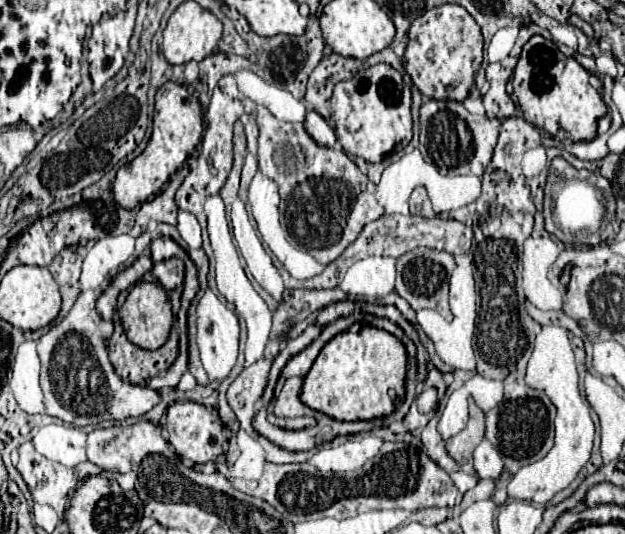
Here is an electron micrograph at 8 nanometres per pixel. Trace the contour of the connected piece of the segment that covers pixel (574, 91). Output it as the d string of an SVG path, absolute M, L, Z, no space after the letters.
M534 35L522 47L512 81L516 101L522 107L526 121L548 131L562 143L590 141L596 137L598 121L606 115L606 103L588 83L588 71L574 57L566 57L550 39Z

